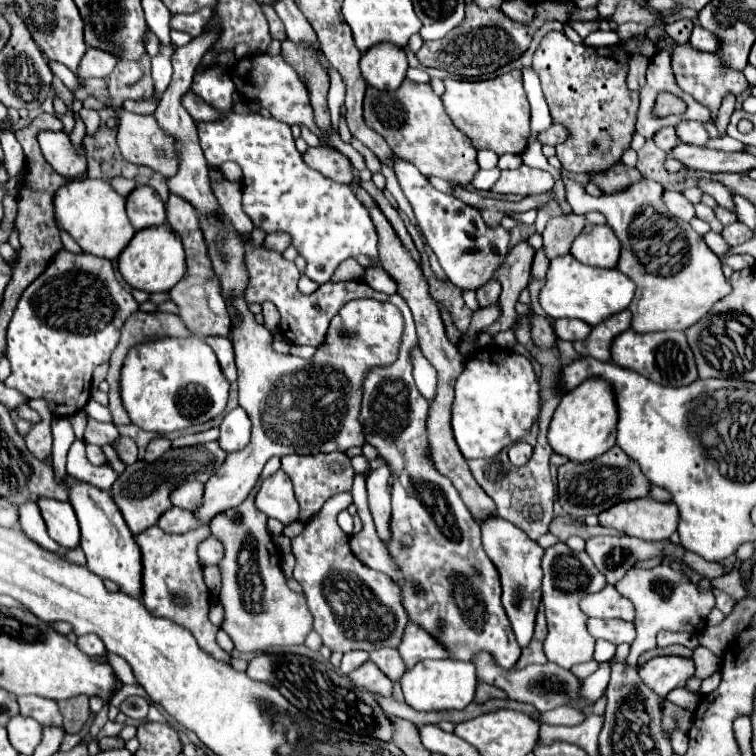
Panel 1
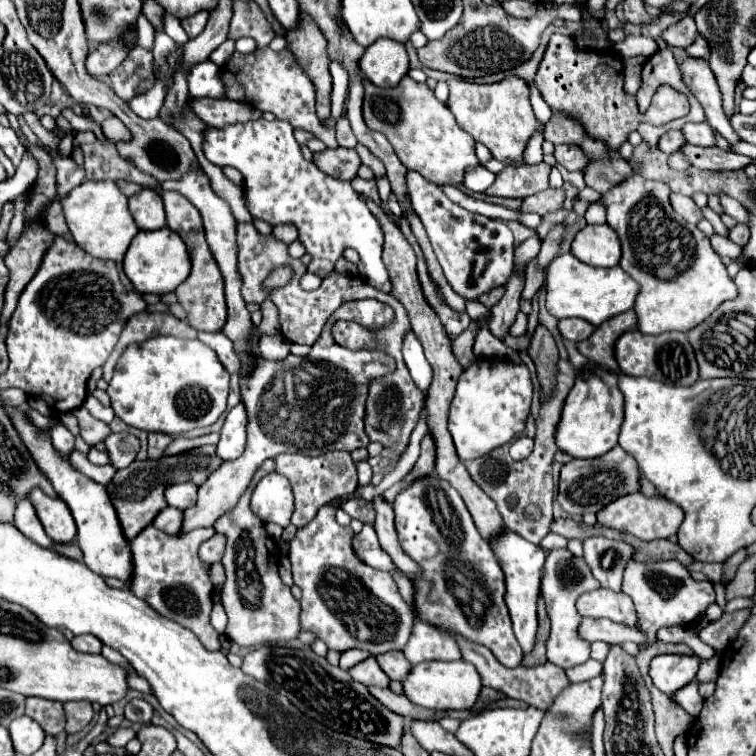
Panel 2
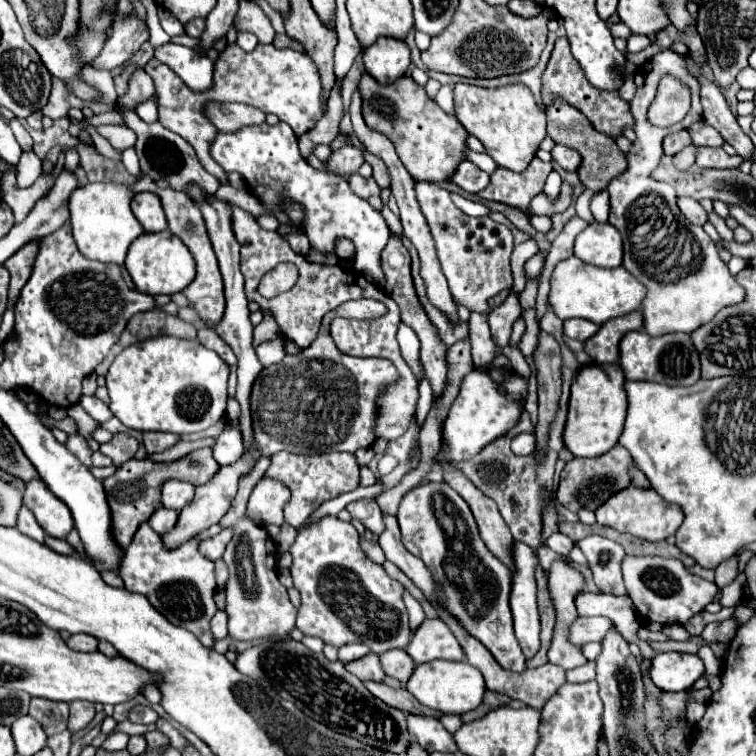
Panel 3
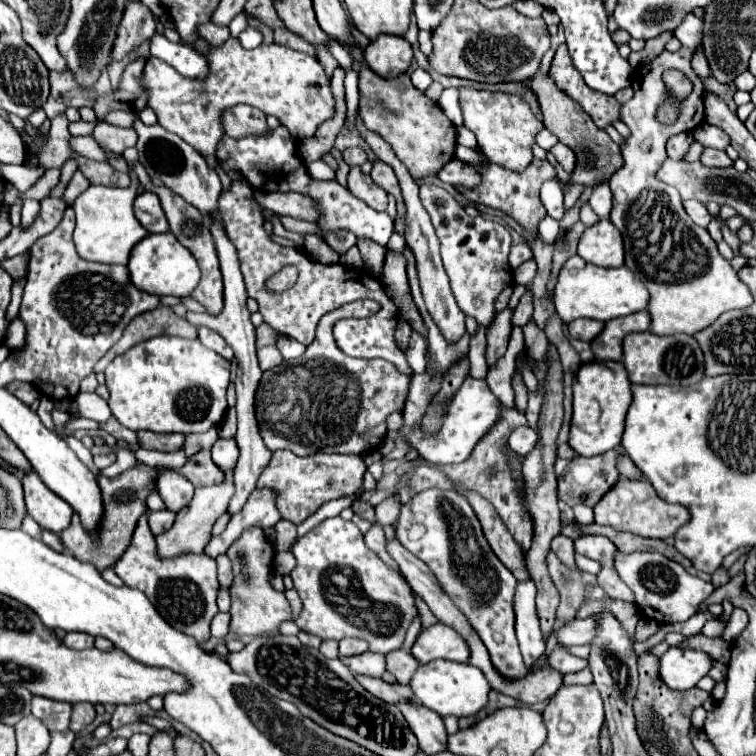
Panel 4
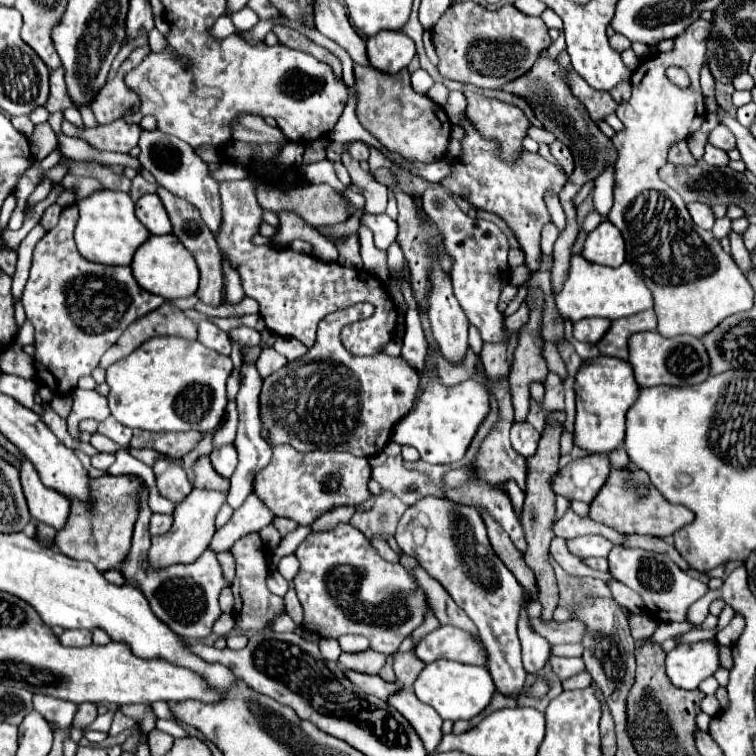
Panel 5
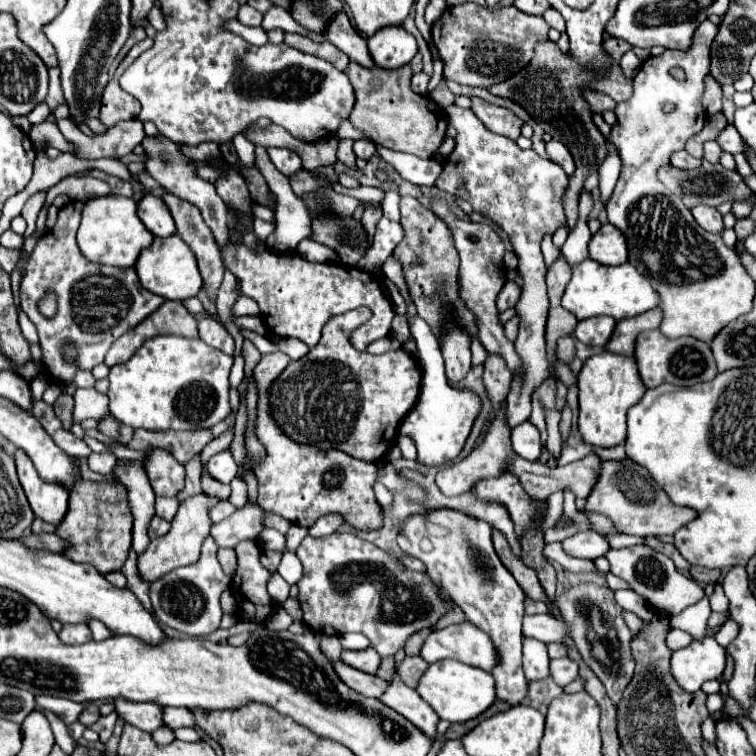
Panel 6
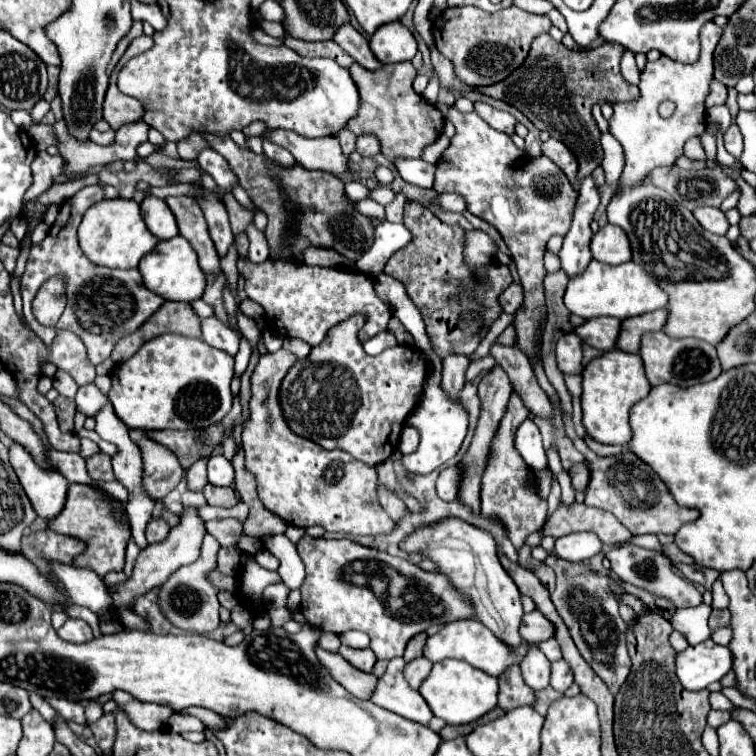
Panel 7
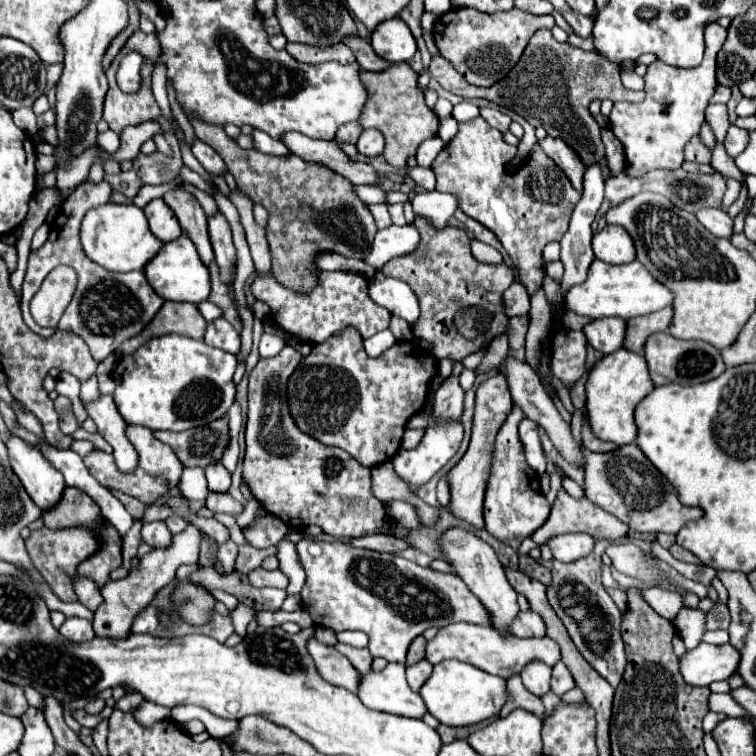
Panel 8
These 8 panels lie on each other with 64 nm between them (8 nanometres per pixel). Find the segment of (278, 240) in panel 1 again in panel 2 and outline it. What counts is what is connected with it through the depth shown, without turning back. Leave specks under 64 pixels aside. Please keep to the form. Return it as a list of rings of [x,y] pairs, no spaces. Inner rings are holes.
[[[281,224],[274,227],[273,236],[275,239],[290,245],[298,237],[298,231],[293,224]]]

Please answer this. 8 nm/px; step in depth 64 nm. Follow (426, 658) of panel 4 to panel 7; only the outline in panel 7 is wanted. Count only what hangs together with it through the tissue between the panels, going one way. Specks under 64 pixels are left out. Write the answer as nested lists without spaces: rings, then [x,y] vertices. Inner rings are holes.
[[[456,620],[456,622],[450,622],[446,624],[438,634],[430,636],[426,640],[426,646],[424,646],[424,656],[430,660],[430,662],[440,662],[444,658],[456,658],[456,660],[464,660],[468,662],[470,666],[474,668],[480,668],[484,670],[486,674],[492,674],[492,676],[498,676],[502,674],[510,664],[516,664],[522,660],[524,652],[528,650],[528,644],[522,642],[522,648],[520,650],[510,650],[506,644],[502,644],[488,628],[484,628],[480,622],[476,620]]]

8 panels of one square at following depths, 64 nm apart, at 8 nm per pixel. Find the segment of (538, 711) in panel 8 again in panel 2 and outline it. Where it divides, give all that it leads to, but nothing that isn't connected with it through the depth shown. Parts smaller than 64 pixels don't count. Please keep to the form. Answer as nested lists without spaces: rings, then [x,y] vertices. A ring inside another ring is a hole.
[[[430,474],[420,476],[412,480],[404,490],[398,492],[394,500],[394,514],[396,514],[396,532],[398,542],[402,550],[418,564],[422,566],[422,572],[418,576],[412,576],[414,584],[414,612],[418,620],[424,620],[444,632],[450,632],[452,636],[460,636],[468,642],[486,646],[500,664],[506,668],[516,668],[522,660],[522,648],[512,632],[512,622],[508,616],[508,608],[504,604],[504,574],[492,556],[490,546],[480,536],[478,528],[474,526],[474,520],[464,506],[464,500],[460,494],[442,478]]]

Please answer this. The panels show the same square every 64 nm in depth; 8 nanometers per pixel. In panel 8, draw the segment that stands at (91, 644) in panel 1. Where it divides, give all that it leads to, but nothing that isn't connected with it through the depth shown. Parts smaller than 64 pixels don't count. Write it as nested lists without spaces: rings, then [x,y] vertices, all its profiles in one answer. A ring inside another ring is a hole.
[[[66,618],[66,622],[60,626],[60,634],[70,642],[86,642],[94,638],[92,624],[84,618]]]

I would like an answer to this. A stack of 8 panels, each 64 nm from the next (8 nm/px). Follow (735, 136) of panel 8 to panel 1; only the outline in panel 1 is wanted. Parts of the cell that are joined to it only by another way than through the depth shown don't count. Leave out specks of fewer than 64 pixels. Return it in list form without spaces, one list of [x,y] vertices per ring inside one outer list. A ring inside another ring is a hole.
[[[682,120],[682,122],[678,122],[676,134],[678,134],[678,140],[680,140],[680,142],[696,144],[696,146],[706,144],[706,140],[710,138],[708,132],[704,130],[702,122],[692,122],[692,120]]]

